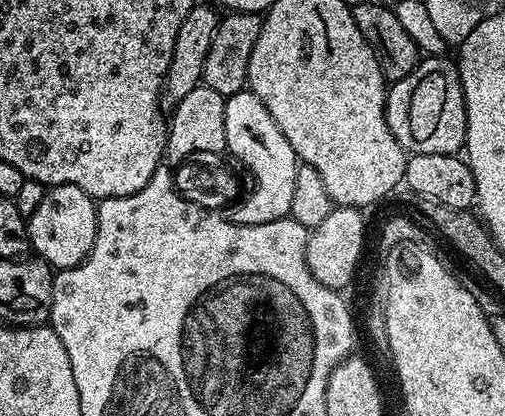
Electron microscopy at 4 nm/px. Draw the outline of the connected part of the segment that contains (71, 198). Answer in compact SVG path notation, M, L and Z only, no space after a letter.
M62 185L51 187L36 207L36 211L27 218L28 238L33 252L55 270L72 268L86 259L87 253L95 241L95 229L98 224L97 206L95 200L86 195L78 186Z

